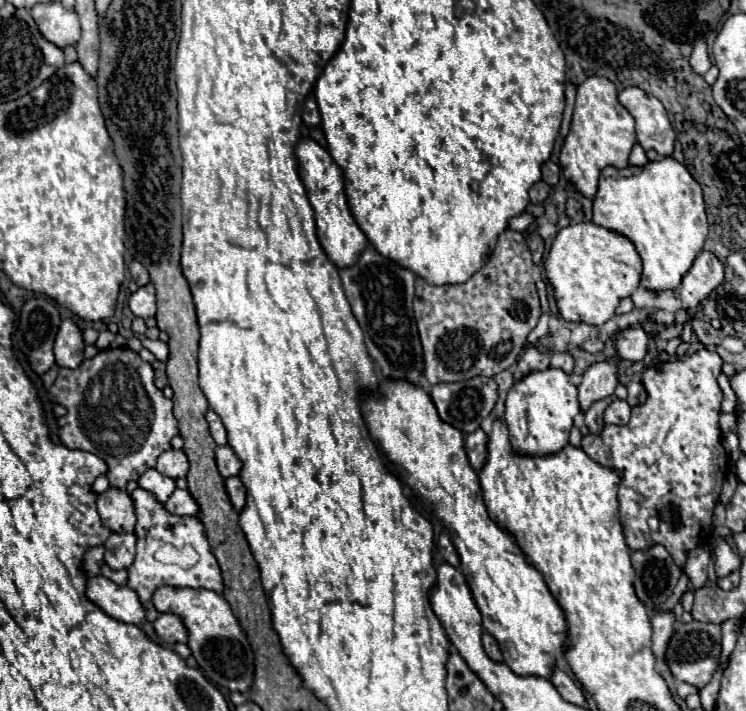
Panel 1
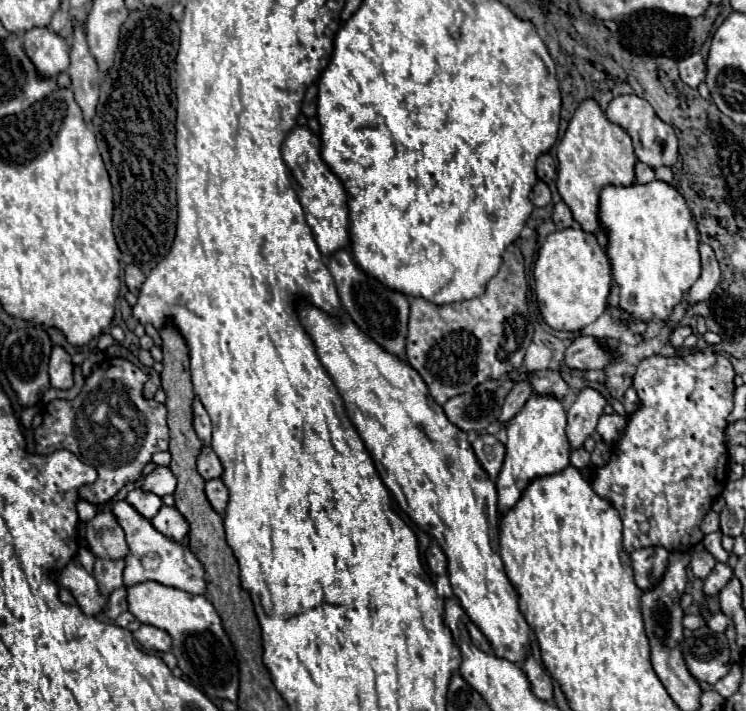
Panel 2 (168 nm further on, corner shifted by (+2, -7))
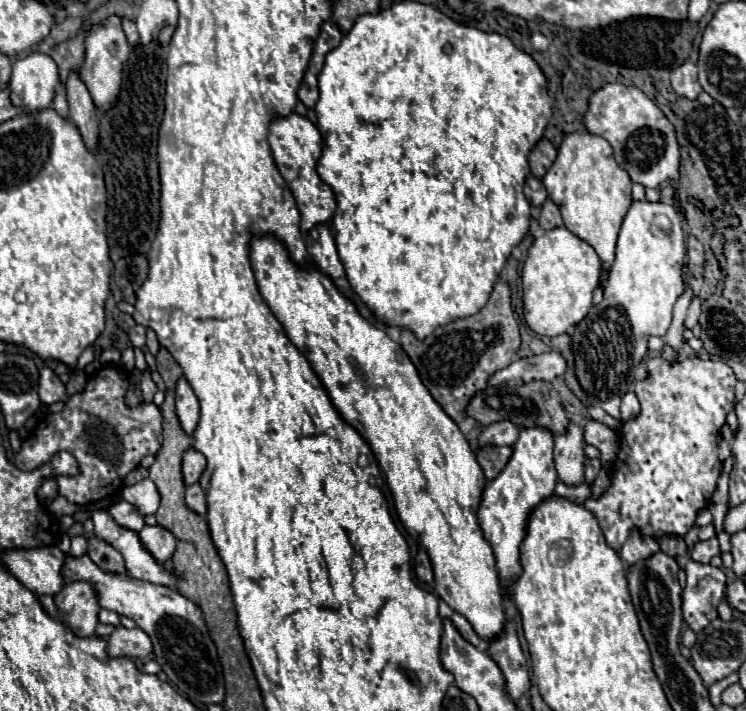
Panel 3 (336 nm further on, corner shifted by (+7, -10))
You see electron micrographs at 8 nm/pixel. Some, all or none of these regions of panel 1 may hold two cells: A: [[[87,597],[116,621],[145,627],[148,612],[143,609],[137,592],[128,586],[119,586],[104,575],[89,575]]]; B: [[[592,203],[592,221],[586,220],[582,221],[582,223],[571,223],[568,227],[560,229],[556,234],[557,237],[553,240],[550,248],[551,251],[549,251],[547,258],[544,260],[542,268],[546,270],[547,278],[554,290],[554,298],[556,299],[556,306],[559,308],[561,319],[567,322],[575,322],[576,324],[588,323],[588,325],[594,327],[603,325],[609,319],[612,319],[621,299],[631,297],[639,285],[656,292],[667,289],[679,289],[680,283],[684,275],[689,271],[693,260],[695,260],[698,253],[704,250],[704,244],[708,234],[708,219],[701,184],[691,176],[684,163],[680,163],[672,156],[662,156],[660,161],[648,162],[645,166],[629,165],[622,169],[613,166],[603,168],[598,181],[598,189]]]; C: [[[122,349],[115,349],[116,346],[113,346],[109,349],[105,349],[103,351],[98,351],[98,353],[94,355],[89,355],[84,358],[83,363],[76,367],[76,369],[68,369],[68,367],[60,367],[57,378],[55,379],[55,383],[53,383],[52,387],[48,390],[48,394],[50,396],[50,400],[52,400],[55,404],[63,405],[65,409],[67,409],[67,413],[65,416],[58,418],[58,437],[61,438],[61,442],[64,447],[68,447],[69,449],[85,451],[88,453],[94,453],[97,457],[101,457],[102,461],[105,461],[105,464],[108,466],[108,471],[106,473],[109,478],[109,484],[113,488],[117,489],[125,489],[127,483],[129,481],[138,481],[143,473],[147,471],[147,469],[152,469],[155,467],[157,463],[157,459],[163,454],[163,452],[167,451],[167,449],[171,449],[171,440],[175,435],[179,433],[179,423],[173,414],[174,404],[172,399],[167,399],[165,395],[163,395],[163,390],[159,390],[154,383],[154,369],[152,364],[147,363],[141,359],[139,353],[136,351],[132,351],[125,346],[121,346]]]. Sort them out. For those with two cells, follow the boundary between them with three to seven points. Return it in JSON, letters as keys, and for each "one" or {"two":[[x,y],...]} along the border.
{"A":"one","B":{"two":[[591,221],[624,234],[634,244],[641,260],[640,284]]},"C":"one"}

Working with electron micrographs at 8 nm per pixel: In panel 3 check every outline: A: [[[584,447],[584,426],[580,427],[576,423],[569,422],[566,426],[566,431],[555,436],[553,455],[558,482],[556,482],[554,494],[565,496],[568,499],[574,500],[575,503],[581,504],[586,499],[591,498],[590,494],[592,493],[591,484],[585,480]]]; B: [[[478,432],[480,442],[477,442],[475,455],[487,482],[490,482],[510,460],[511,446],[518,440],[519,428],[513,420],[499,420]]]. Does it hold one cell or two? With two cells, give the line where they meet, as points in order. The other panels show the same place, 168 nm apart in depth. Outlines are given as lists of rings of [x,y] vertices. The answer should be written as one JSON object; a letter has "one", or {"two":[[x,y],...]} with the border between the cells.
{"A":{"two":[[558,480],[561,479],[567,484],[578,484],[584,480]]},"B":{"two":[[478,446],[490,443],[510,446]]}}

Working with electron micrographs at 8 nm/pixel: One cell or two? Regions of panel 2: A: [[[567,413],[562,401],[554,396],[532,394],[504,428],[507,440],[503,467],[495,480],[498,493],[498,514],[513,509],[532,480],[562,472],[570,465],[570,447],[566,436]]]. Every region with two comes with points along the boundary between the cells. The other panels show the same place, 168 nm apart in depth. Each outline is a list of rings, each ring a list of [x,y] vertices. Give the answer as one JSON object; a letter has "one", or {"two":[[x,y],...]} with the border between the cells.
{"A":"one"}

